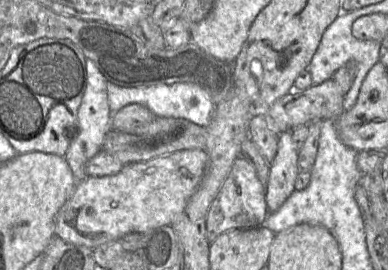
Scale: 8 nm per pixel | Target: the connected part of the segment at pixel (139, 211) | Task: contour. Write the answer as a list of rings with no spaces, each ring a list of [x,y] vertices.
[[[181,150],[153,158],[125,164],[117,174],[90,176],[76,186],[55,218],[55,237],[91,249],[110,241],[118,241],[128,233],[145,234],[161,226],[171,225],[185,209],[189,199],[200,185],[208,166],[209,157],[205,150]]]

